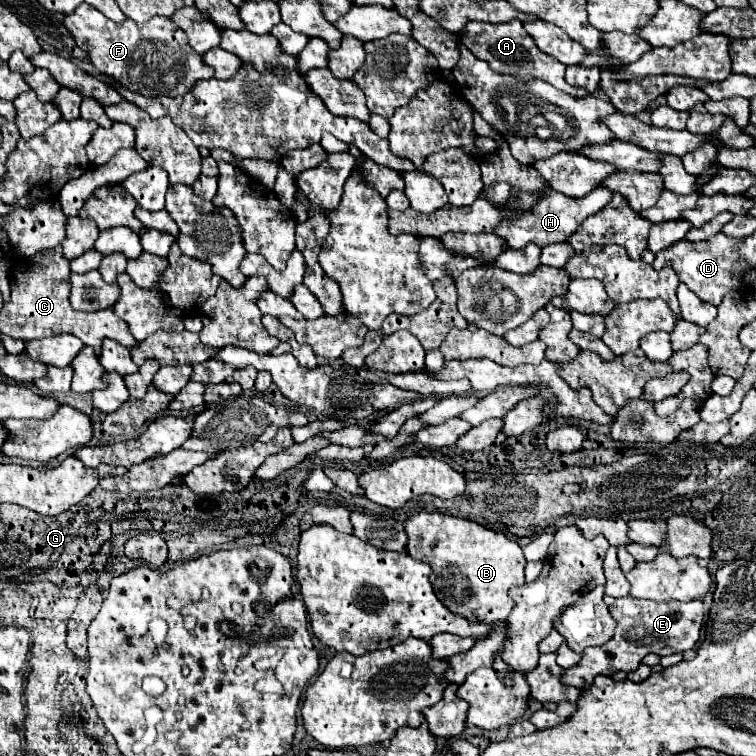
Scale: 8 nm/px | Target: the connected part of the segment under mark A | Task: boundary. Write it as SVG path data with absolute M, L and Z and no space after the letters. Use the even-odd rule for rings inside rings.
M513 19L510 23L476 23L476 21L472 21L470 25L466 25L460 31L460 41L476 57L488 61L494 71L498 71L502 75L504 73L512 75L516 81L540 79L540 81L546 81L546 83L554 85L556 89L560 89L564 93L570 93L570 97L588 97L590 95L590 93L586 93L586 89L578 89L576 85L566 83L566 79L564 79L564 69L566 67L558 59L542 53L534 45L534 39L528 37L521 21ZM510 23L514 23L514 25L510 25Z

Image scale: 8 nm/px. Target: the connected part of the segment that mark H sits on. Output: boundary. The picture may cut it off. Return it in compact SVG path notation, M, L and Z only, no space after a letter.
M600 187L582 199L564 197L562 193L558 193L554 189L548 189L544 195L546 197L542 201L538 201L538 205L534 205L534 209L530 213L522 213L520 217L512 217L510 221L496 227L494 233L504 237L512 249L524 249L528 243L536 243L540 247L546 247L552 243L564 243L570 239L570 233L574 233L574 229L578 229L578 225L582 225L582 221L586 217L598 213L600 209L604 209L608 205L612 191L606 187Z

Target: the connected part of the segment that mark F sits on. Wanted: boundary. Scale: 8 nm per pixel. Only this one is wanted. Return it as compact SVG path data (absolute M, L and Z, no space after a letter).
M82 3L74 13L64 17L64 25L72 33L76 45L88 51L92 65L98 71L114 77L120 85L142 93L144 97L182 97L196 81L214 77L214 69L202 61L202 55L194 53L186 33L172 19L154 17L142 25L130 19L114 23L108 17L102 17L98 9L90 9L90 5Z

